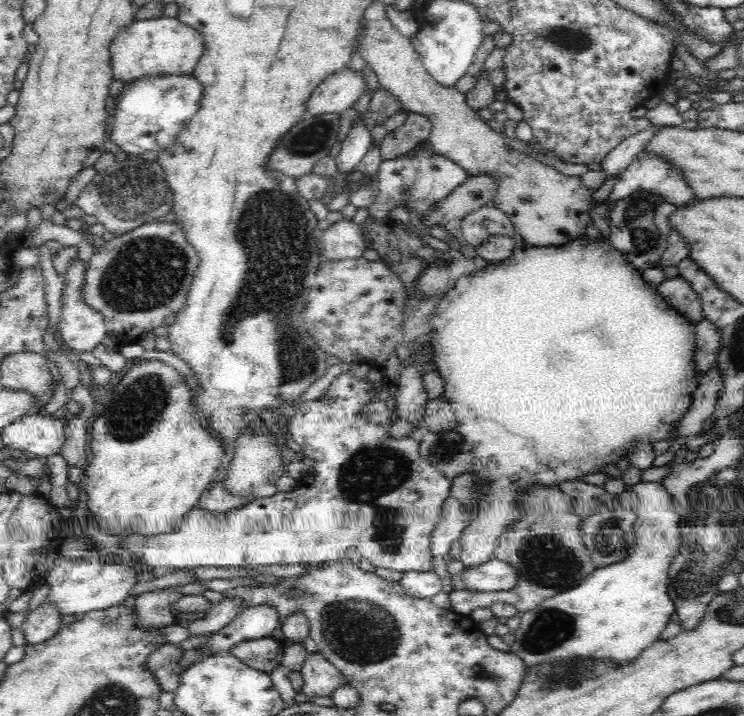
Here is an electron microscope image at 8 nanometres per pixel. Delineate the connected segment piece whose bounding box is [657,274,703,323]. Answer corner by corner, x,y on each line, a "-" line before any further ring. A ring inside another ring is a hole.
679,274
675,278
664,279
657,287
660,296
669,302
674,310
687,316
692,322
699,323
703,318
703,307
700,298
692,287

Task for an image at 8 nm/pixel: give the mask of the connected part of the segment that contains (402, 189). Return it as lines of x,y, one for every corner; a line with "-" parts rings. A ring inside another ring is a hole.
426,148
426,152
418,152
412,160
382,160
378,175
378,188
380,188
380,196
369,206
368,211
374,218
382,220
386,218
390,210
394,210
396,206
404,206
404,202
408,200
410,206
414,210
422,210
428,212
436,203
436,200
444,199
454,188
464,183
468,179
466,171
460,168
455,162
450,162
448,157
440,158
436,152

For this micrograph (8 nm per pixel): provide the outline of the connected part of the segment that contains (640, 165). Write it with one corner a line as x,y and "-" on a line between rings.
648,153
647,155
638,154
638,156
630,162
628,168
619,174
619,179
609,193
609,199
606,203
610,207
614,206
618,200
622,200
623,198
634,194
636,190
653,192
666,202
678,206
686,205
690,200
696,198
695,192
689,188
688,183
685,182
679,168
677,168
675,164
665,162
663,158
659,158
659,156
653,153

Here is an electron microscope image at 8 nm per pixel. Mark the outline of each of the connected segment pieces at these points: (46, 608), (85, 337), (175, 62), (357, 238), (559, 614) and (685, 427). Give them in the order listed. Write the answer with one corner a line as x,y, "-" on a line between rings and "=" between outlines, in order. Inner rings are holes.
49,600
40,604
22,624
26,642
38,644
52,638
60,630
63,616
60,615
60,610
57,610
55,604
=
73,258
69,262
66,271
62,274
64,278
64,290
62,290
62,298
60,298
60,323
59,333
63,342
76,350
76,352
90,352
96,344
106,334
105,322
103,317
89,308
83,300
83,292
85,285
85,270
87,269
87,262
80,258
=
178,17
134,19
112,42
110,53
113,78
121,84
128,84
144,77
190,75
198,65
204,49
204,37
192,27
184,25
=
340,219
324,229
320,246
323,259
360,258
365,252
362,232
350,219
=
640,481
630,488
636,492
635,546
622,563
608,564
602,568
595,567
594,572
576,588
560,592
560,596
552,596
542,600
532,611
522,613
518,628
513,631
514,642
509,652
518,655
527,666
540,662
560,662
564,658
580,658
592,656
602,660
613,660
617,664
625,664
634,660
645,648
660,639
660,635
676,613
674,602
668,594
668,569
676,556
680,554
682,539
680,517
674,511
674,497
664,489
660,482
=
717,362
710,366
710,370
699,378
698,386
691,394
691,400
694,402
686,411
683,419
677,423
675,437
689,437
696,435
703,430
704,423
715,411
717,405
717,396
723,390
723,378
719,371

